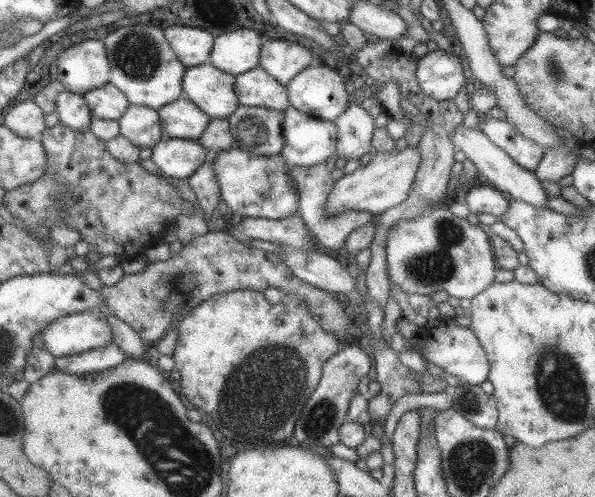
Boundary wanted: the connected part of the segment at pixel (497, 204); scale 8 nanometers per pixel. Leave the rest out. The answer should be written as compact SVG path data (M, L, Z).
M476 186L468 190L466 195L466 206L470 212L479 214L491 214L492 216L501 216L509 207L507 195L501 193L496 187Z

